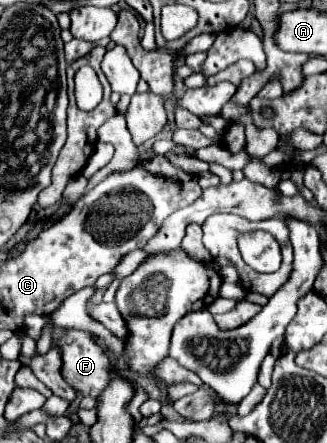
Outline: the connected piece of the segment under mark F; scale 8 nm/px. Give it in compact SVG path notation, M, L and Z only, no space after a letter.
M57 328L51 334L51 346L57 346L61 350L61 374L67 384L71 384L73 390L77 390L81 396L91 396L99 400L101 392L109 386L111 382L111 366L109 358L105 356L103 346L97 344L97 336L85 330L75 330L75 328Z

